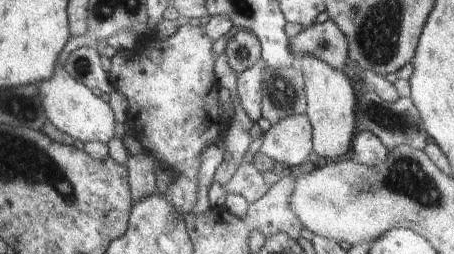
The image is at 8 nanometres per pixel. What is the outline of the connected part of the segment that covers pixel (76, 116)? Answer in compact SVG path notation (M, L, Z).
M59 61L56 63L53 75L35 85L38 87L37 95L48 121L63 133L84 143L96 139L107 144L109 139L114 137L113 128L116 122L109 104L95 96L86 85L73 79L67 70L61 67Z

